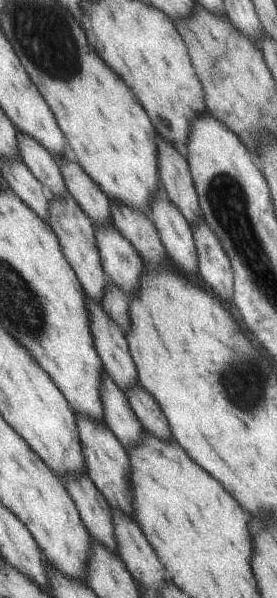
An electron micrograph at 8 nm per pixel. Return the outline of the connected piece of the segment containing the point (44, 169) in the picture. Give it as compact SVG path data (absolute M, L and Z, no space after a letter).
M17 131L16 139L20 159L46 191L54 196L68 195L56 157L31 135Z

